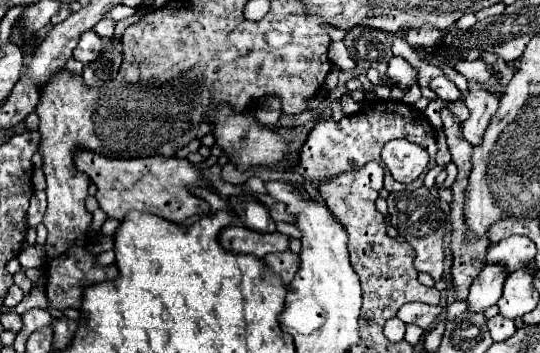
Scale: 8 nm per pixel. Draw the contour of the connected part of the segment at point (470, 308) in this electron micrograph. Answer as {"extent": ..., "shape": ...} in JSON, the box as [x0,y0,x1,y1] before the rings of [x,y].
{"extent":[467,264,507,314],"shape":[[[501,264],[495,266],[485,266],[481,274],[473,280],[469,296],[467,296],[467,312],[473,314],[483,314],[487,308],[495,306],[497,300],[501,298],[503,292],[503,282],[507,274]]]}

